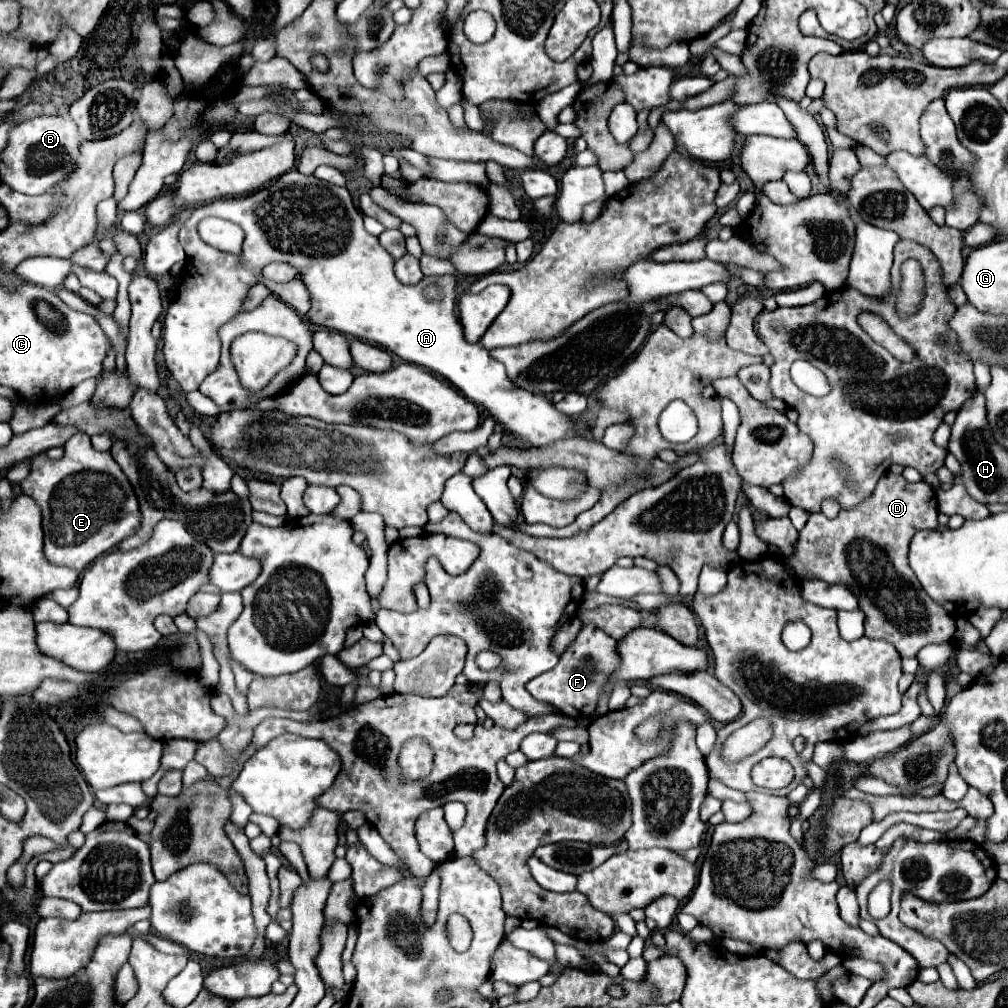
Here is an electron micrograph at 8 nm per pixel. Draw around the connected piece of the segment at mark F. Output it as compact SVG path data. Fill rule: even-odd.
M582 626L580 634L576 636L576 642L560 656L560 662L550 672L544 672L538 678L534 678L528 684L528 692L534 698L552 704L558 712L570 718L590 716L598 702L598 694L606 684L606 678L610 678L610 670L618 666L618 654L614 654L614 646L616 640L600 628Z

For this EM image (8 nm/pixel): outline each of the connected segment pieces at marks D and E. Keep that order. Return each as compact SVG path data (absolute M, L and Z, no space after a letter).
M892 472L884 474L870 498L858 504L854 510L842 510L834 520L828 520L824 514L812 514L800 532L798 552L794 558L782 560L788 566L790 574L804 576L804 572L812 574L818 580L828 584L844 582L850 590L860 598L860 608L866 614L864 620L864 636L888 640L902 658L914 658L920 648L926 644L940 644L954 636L954 616L948 614L938 602L934 602L920 586L912 568L908 566L908 544L918 530L936 530L938 524L938 502L934 488L930 484L916 482L910 484L902 476Z
M74 434L66 442L66 452L60 460L52 460L46 454L34 456L30 474L20 486L42 508L44 556L54 566L82 572L94 558L120 544L138 528L138 500L128 478L112 454L94 450L84 434Z

